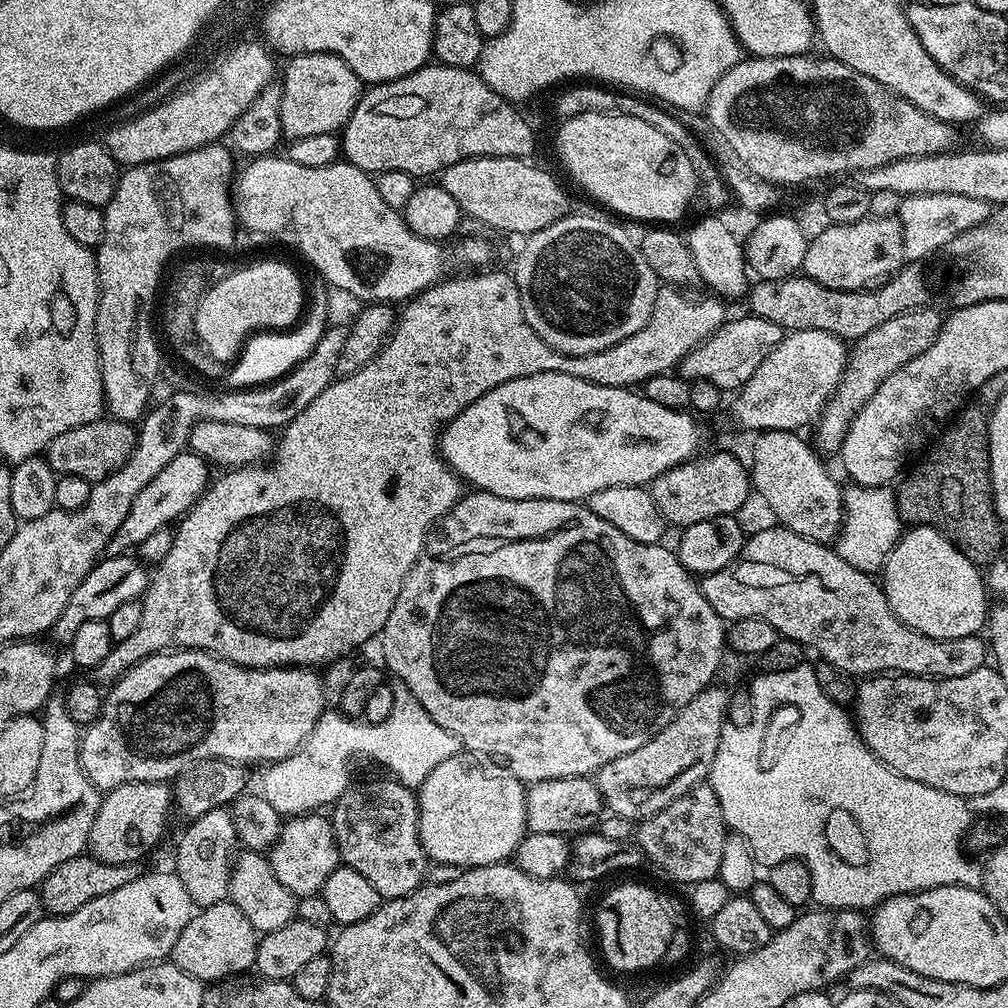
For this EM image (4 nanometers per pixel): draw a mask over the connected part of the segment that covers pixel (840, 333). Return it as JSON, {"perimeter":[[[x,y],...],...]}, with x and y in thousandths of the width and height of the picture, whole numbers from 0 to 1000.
{"perimeter":[[[797,272],[780,277],[753,277],[745,283],[743,296],[743,309],[747,313],[760,315],[774,325],[781,328],[819,327],[841,339],[857,334],[868,324],[891,313],[889,310],[869,310],[869,292],[865,286],[855,289],[823,288]]]}

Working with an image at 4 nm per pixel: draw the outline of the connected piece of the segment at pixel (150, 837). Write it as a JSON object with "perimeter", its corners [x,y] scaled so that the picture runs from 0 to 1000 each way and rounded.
{"perimeter":[[[129,776],[102,787],[87,841],[90,848],[110,857],[133,857],[163,829],[167,809],[173,806],[173,786],[163,776]]]}

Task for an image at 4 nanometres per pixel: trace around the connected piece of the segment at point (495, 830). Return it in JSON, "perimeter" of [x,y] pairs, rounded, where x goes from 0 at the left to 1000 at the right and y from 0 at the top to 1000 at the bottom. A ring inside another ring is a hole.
{"perimeter":[[[457,744],[442,752],[442,756],[431,760],[431,764],[427,764],[427,768],[417,777],[415,793],[417,834],[422,847],[426,854],[449,857],[452,863],[501,856],[525,824],[524,792],[520,775],[498,759],[475,750],[472,746]]]}

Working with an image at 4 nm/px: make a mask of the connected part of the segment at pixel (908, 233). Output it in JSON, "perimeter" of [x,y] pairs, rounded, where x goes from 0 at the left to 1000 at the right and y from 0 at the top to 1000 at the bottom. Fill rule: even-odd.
{"perimeter":[[[919,192],[918,194],[896,195],[893,199],[891,217],[895,224],[898,255],[902,259],[913,260],[932,251],[933,247],[938,246],[946,235],[962,228],[968,222],[973,222],[984,213],[985,209],[985,203],[974,200],[970,196],[955,195],[954,192]]]}

